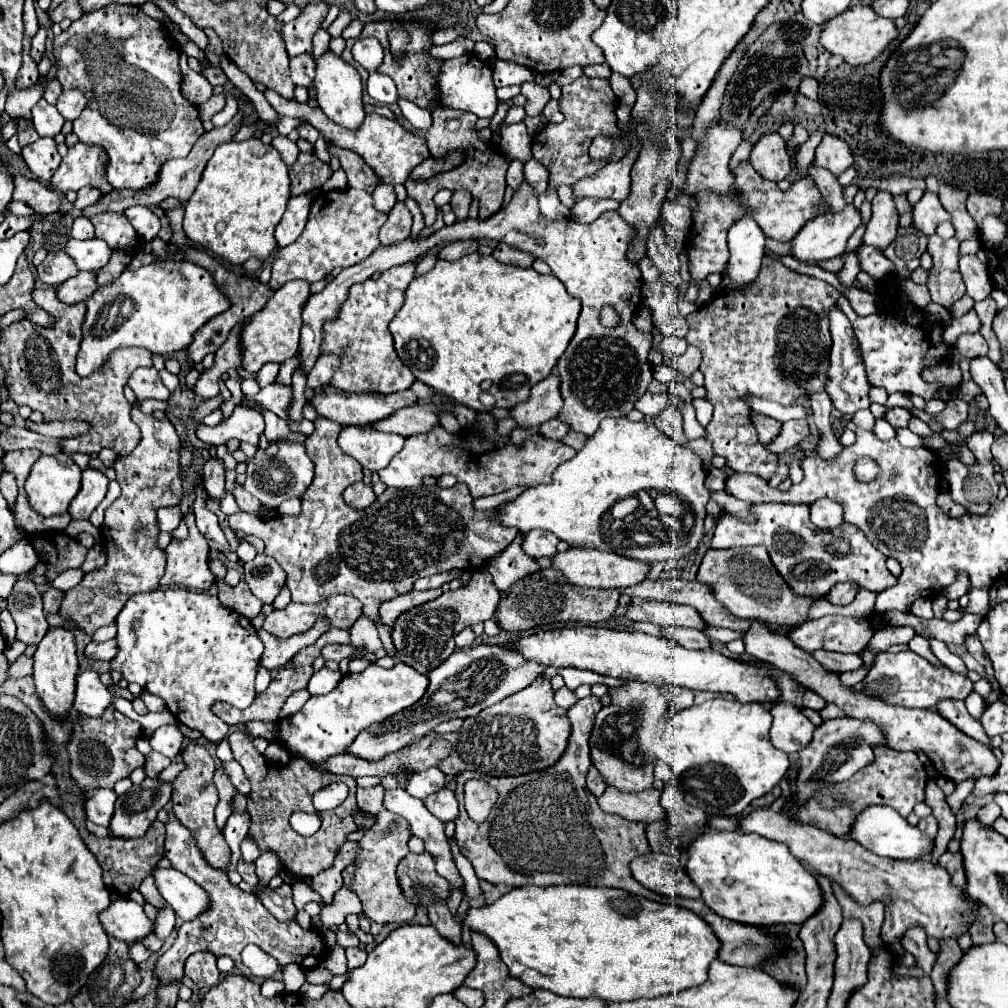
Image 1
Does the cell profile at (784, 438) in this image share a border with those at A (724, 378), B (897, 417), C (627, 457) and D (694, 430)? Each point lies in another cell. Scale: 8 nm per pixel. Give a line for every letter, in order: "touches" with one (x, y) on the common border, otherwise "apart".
A: touches (773, 452)
B: apart
C: apart
D: apart

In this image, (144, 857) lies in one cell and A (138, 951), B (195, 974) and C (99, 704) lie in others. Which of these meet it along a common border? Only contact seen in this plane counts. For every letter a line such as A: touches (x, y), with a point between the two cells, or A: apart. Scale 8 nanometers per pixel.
A: apart
B: apart
C: apart

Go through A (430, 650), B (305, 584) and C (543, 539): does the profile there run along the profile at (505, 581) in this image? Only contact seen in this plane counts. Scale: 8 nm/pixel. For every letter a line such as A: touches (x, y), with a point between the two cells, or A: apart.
A: touches (492, 579)
B: touches (501, 552)
C: touches (525, 552)

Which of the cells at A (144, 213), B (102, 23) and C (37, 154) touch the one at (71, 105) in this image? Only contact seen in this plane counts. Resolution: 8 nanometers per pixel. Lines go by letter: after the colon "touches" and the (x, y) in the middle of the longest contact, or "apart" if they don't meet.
A: apart
B: touches (83, 94)
C: apart

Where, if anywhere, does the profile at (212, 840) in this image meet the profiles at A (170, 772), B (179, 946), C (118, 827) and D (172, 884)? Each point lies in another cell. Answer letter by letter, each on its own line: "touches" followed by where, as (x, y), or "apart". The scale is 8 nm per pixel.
A: touches (179, 771)
B: touches (196, 841)
C: touches (171, 791)
D: apart

